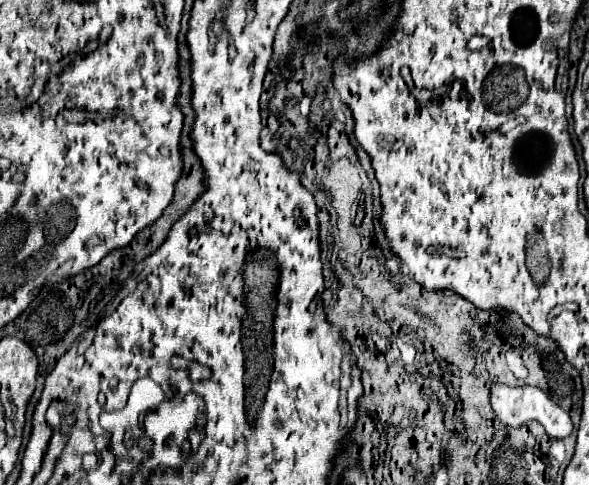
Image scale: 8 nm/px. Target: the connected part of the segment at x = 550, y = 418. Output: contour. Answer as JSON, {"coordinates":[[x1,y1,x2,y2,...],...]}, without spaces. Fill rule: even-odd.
{"coordinates":[[518,387,506,397,502,393,494,395,490,401,496,417,508,427,520,427,526,421,536,419,552,429,548,431,550,435,556,435,564,425,564,409,538,387]]}

